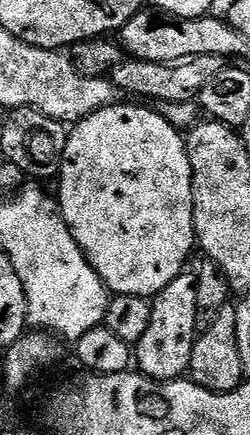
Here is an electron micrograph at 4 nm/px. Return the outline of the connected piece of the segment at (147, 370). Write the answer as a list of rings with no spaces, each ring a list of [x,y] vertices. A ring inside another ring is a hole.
[[[183,271],[163,291],[152,298],[151,327],[135,347],[135,365],[152,381],[175,381],[189,372],[191,351],[197,342],[199,314],[197,312],[197,274]]]

